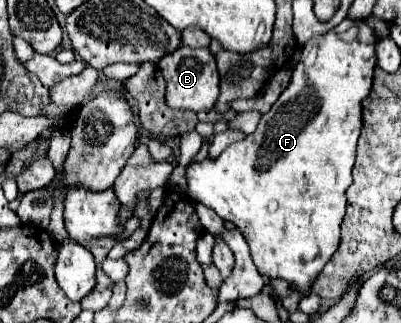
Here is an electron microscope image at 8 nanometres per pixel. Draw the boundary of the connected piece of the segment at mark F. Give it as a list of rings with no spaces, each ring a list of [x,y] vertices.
[[[344,19],[338,27],[326,31],[326,33],[314,35],[302,49],[302,55],[300,55],[298,65],[294,67],[290,85],[278,97],[278,101],[272,105],[272,109],[262,115],[258,129],[252,135],[248,135],[244,141],[232,143],[230,147],[226,147],[216,159],[204,159],[200,163],[190,161],[186,165],[186,181],[188,181],[190,199],[214,209],[224,221],[232,221],[238,229],[242,229],[242,233],[244,233],[244,237],[250,245],[252,261],[256,263],[256,267],[260,269],[262,275],[266,275],[268,279],[282,277],[282,279],[290,281],[294,285],[294,289],[302,291],[304,295],[308,295],[310,285],[314,283],[314,279],[318,277],[318,273],[328,263],[330,255],[336,251],[336,247],[340,243],[340,223],[342,223],[344,209],[346,209],[346,195],[344,193],[352,183],[352,165],[354,165],[354,159],[356,159],[356,141],[358,141],[360,131],[362,131],[362,101],[370,95],[370,89],[372,89],[372,75],[374,75],[374,69],[376,69],[376,45],[378,45],[376,31],[368,25],[366,19],[358,19],[358,21]]]

